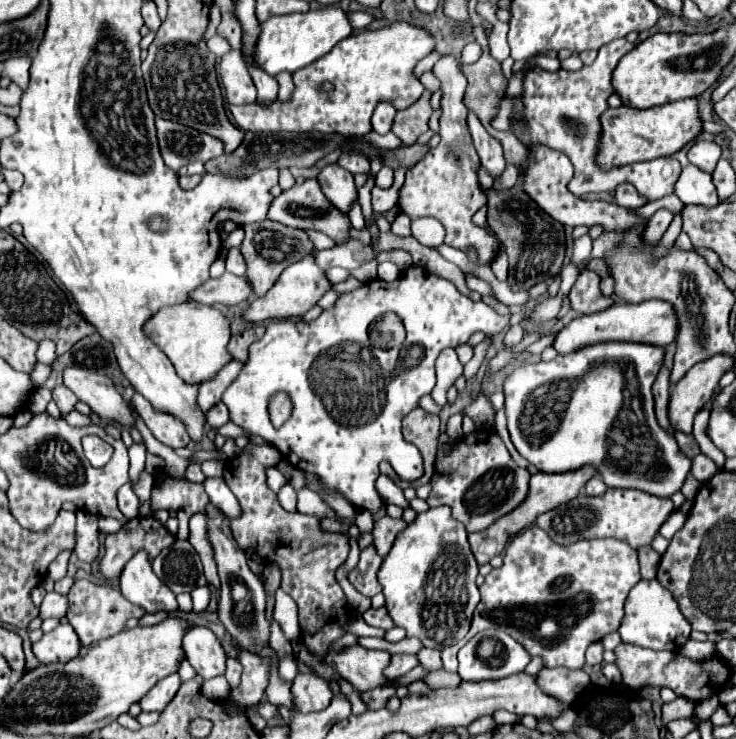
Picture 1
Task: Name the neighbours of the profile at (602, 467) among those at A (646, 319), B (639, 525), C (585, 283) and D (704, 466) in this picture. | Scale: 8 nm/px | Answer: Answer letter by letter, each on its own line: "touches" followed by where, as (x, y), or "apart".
A: touches (613, 341)
B: touches (640, 491)
C: apart
D: touches (691, 466)

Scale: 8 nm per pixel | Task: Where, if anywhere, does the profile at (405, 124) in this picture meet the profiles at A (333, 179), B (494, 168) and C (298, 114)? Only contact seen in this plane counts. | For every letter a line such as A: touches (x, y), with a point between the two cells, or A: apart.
A: apart
B: apart
C: touches (412, 104)

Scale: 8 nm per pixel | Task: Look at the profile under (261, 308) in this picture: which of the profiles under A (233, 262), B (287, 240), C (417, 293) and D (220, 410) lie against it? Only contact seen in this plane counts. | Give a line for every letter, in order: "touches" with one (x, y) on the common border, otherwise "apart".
A: apart
B: touches (283, 271)
C: touches (283, 318)
D: apart

